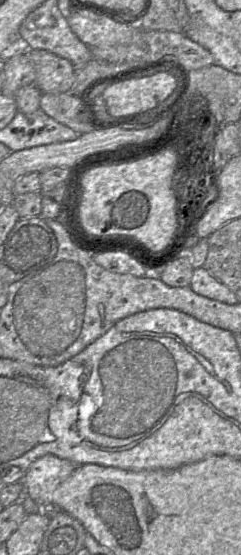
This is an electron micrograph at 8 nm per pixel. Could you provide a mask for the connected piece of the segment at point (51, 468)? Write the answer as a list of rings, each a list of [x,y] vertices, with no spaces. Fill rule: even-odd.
[[[53,454],[38,458],[25,472],[23,484],[26,495],[31,497],[46,514],[62,511],[53,508],[52,494],[74,472],[76,466],[69,460]]]

